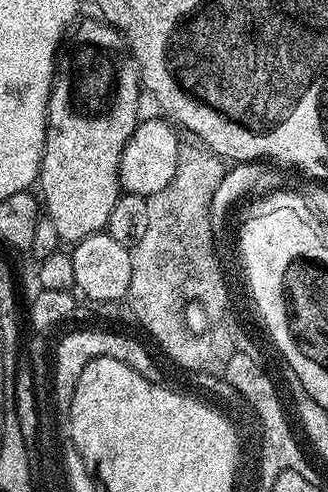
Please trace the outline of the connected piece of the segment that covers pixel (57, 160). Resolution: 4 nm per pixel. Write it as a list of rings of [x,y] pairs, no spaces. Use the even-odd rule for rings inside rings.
[[[103,19],[95,20],[77,20],[71,26],[56,58],[52,89],[48,93],[48,122],[40,160],[38,193],[42,198],[43,212],[52,220],[54,231],[58,231],[61,242],[64,243],[75,243],[107,230],[110,210],[122,192],[120,188],[122,151],[130,135],[136,130],[138,118],[141,116],[142,86],[132,50],[128,48],[128,43],[120,30]]]

